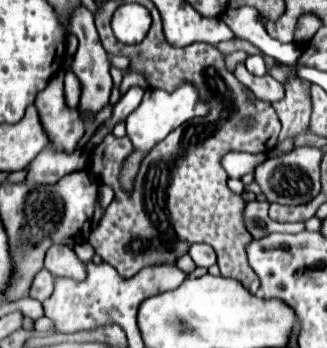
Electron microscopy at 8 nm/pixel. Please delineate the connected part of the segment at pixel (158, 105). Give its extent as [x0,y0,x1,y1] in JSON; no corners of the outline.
[121,82,212,191]

